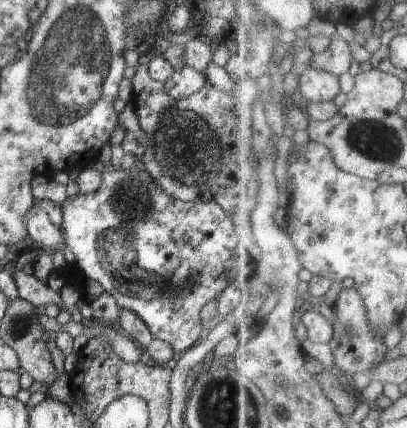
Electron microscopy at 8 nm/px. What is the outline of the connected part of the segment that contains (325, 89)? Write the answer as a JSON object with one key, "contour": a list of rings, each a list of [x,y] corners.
{"contour":[[[310,67],[301,76],[301,91],[310,103],[333,101],[338,94],[342,94],[340,75]]]}

